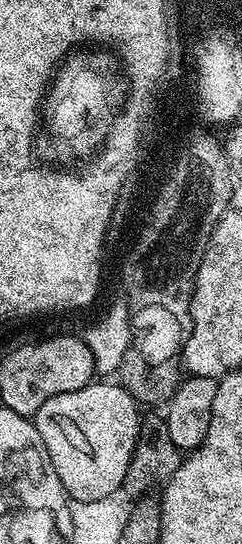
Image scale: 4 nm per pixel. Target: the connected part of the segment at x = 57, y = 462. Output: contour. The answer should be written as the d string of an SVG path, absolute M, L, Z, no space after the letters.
M110 380L100 381L104 382L95 381L76 392L52 396L32 418L35 428L40 432L40 440L44 440L44 448L48 448L48 456L56 476L60 476L62 487L75 502L114 498L118 494L117 490L123 489L138 439L139 403L121 385L114 383L113 386Z

